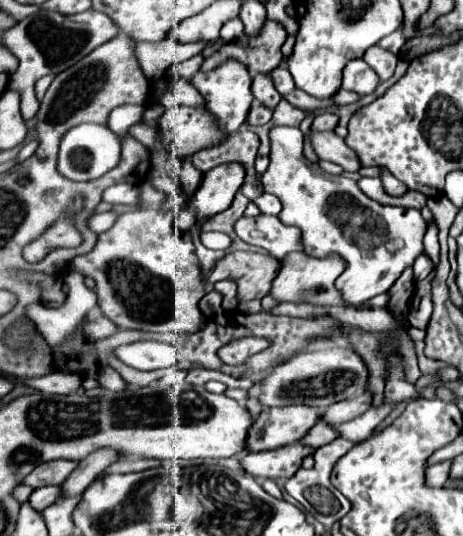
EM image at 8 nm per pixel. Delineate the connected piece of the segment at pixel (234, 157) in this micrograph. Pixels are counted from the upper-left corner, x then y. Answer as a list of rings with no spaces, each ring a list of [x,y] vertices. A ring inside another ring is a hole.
[[[241,129],[237,133],[233,133],[233,137],[225,139],[221,145],[217,147],[209,147],[209,149],[201,149],[199,153],[193,155],[193,165],[207,173],[209,169],[223,165],[223,163],[241,163],[245,165],[249,175],[255,175],[253,163],[255,163],[255,155],[259,149],[259,139],[255,139],[257,135],[249,129]]]

